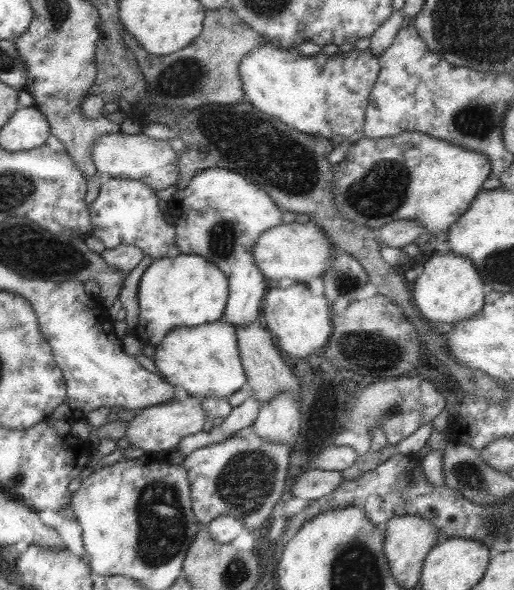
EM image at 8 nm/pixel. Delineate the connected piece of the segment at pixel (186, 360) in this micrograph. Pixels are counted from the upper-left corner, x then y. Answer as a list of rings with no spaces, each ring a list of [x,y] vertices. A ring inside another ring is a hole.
[[[220,320],[197,327],[178,327],[171,330],[156,345],[153,363],[167,383],[185,389],[193,397],[228,398],[246,382],[236,327]]]

